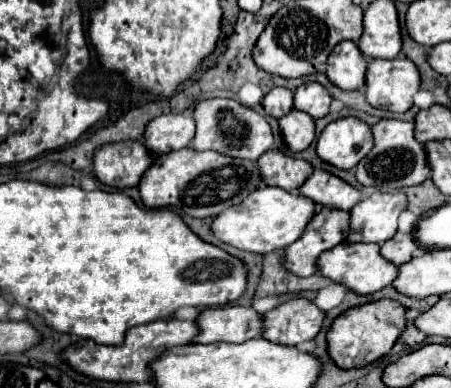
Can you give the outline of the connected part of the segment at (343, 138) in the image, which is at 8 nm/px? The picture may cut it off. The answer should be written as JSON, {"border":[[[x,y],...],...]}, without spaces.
{"border":[[[339,118],[325,126],[317,142],[317,154],[321,160],[349,170],[373,148],[371,126],[359,118]]]}

